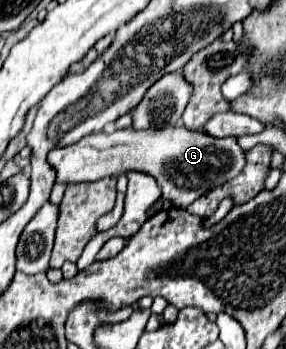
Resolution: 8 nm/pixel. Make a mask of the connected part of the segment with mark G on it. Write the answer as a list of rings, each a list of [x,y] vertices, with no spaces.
[[[164,127],[164,129],[144,129],[144,131],[118,129],[114,133],[104,133],[104,131],[92,133],[72,145],[52,149],[48,153],[48,161],[50,161],[50,165],[54,165],[56,183],[64,183],[64,185],[82,183],[82,181],[98,181],[106,175],[120,175],[120,173],[128,173],[128,171],[148,173],[158,181],[164,201],[170,201],[172,207],[180,207],[180,209],[186,209],[192,201],[196,201],[210,189],[234,179],[246,163],[244,151],[240,149],[240,145],[236,143],[234,137],[216,139],[202,131],[190,131],[186,127]]]

